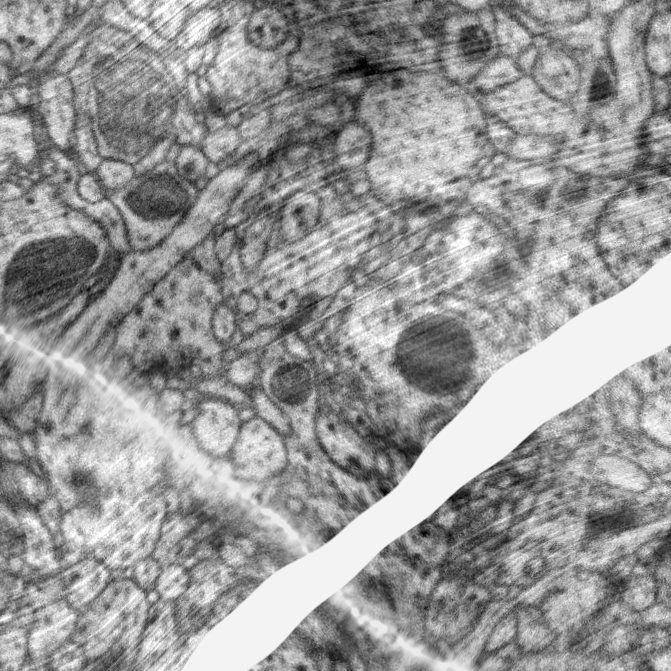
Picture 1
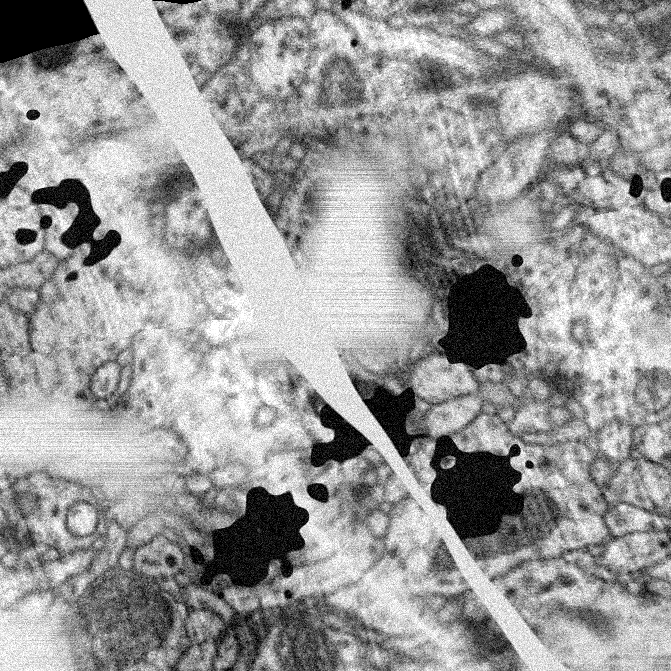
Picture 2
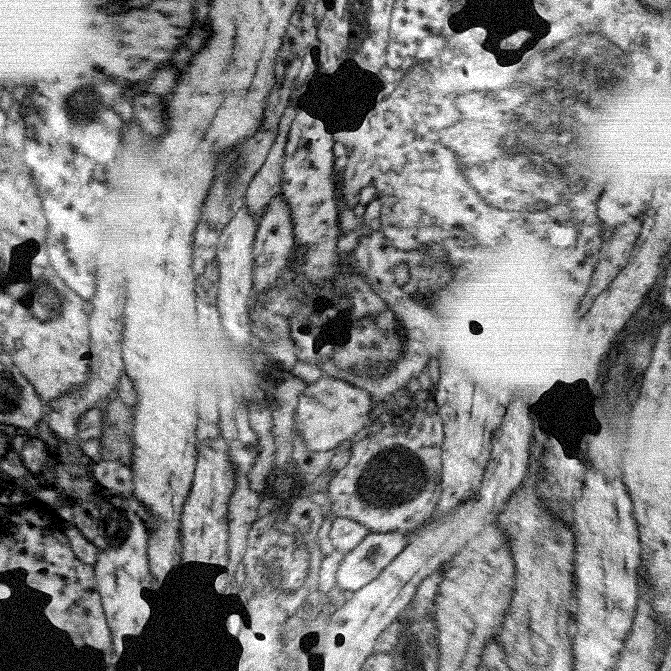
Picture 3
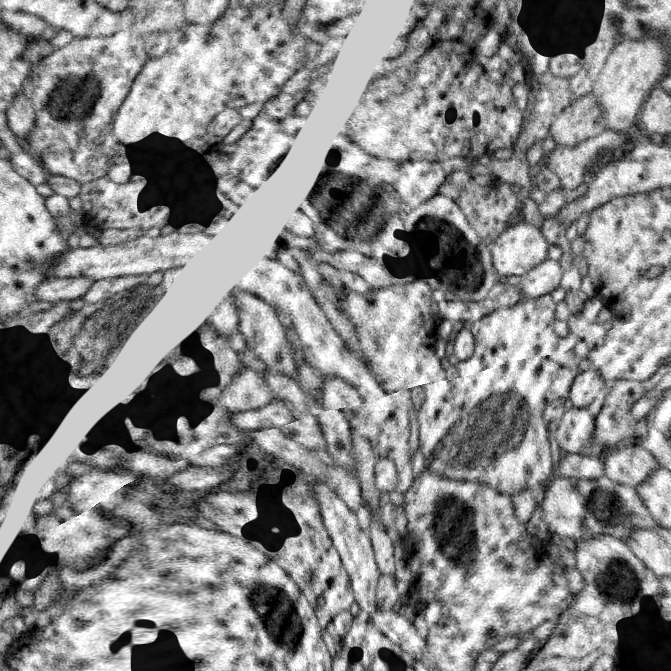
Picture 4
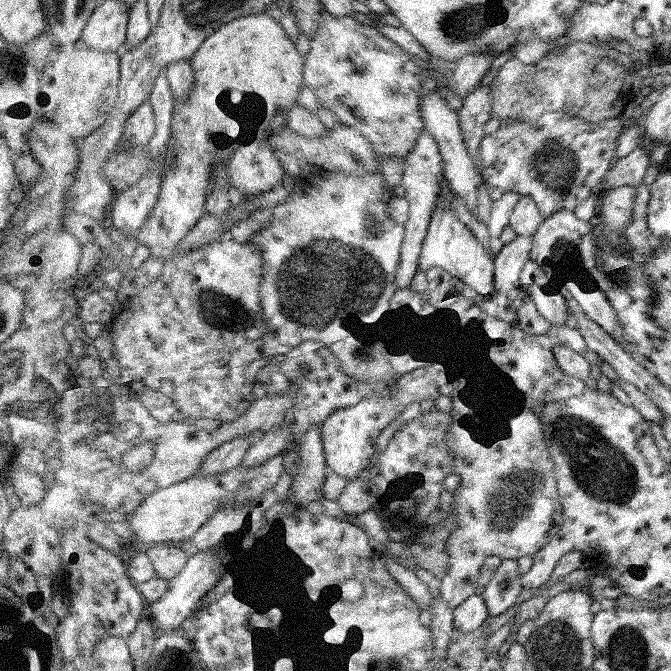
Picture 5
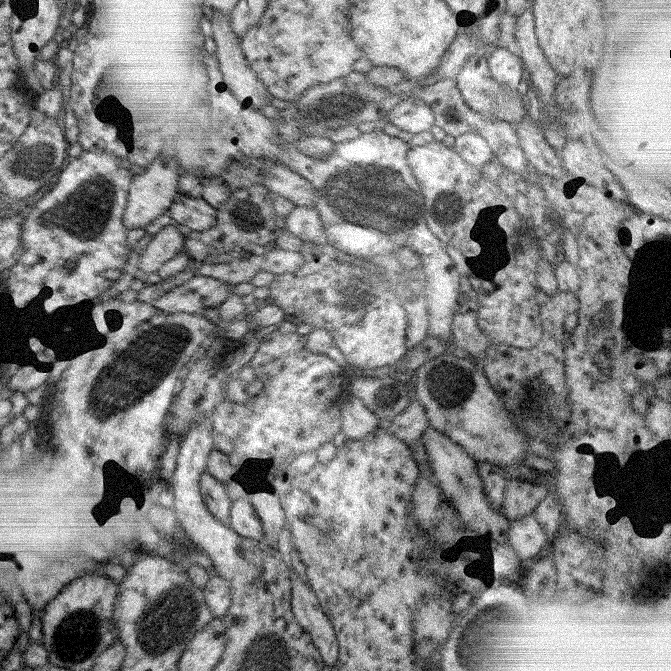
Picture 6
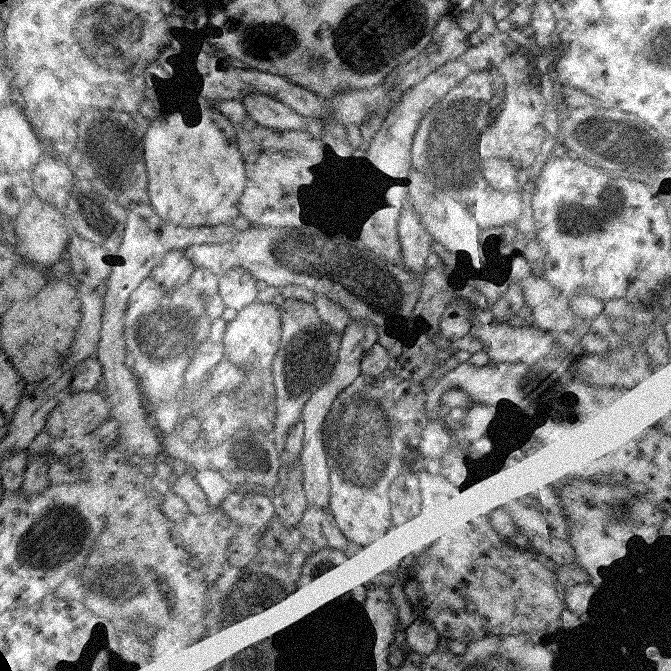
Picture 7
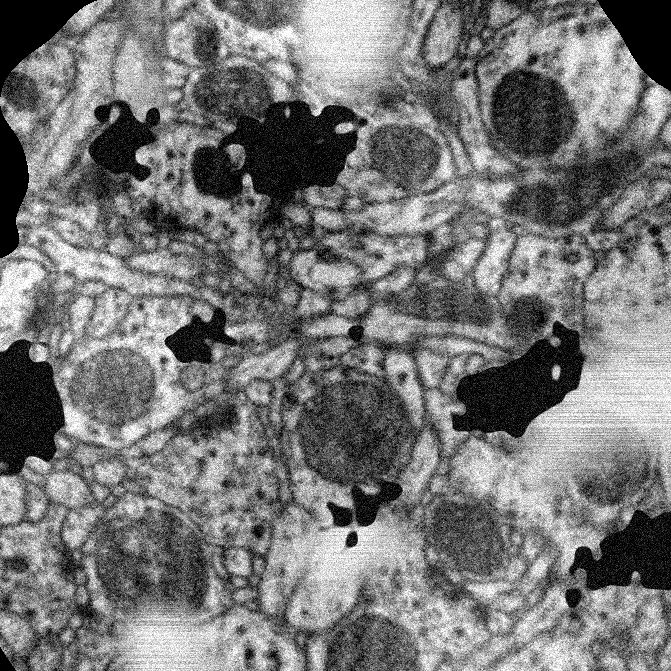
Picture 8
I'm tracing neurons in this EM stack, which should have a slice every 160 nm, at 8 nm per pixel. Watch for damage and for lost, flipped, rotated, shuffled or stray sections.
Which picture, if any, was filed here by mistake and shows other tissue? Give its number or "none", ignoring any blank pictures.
3

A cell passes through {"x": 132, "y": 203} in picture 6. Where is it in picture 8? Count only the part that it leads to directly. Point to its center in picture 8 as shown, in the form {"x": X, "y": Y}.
{"x": 555, "y": 202}

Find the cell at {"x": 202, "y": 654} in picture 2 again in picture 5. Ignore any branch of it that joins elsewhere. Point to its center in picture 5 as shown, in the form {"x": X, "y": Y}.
{"x": 510, "y": 262}

